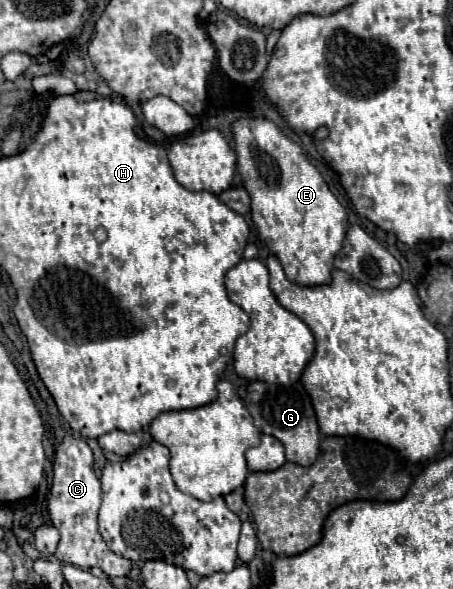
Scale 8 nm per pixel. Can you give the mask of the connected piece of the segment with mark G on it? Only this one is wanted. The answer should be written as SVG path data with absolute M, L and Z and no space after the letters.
M253 381L247 387L245 407L251 413L253 423L261 433L273 435L283 443L287 461L303 465L303 467L313 465L313 461L319 455L321 433L317 427L315 411L311 407L311 399L309 399L309 395L301 383L283 387L283 385L271 385L265 381Z

